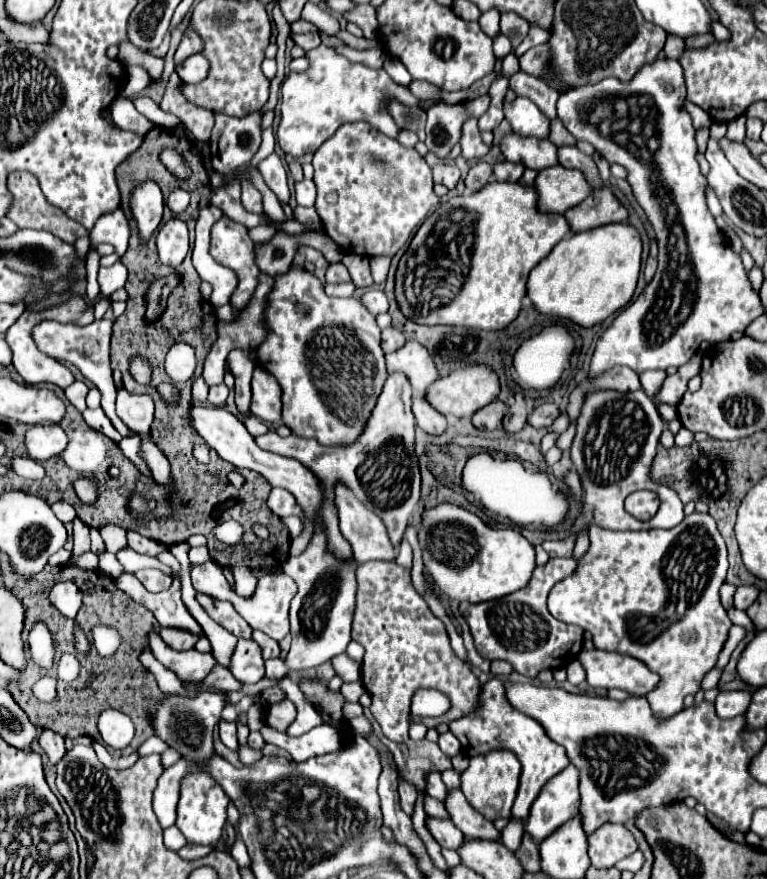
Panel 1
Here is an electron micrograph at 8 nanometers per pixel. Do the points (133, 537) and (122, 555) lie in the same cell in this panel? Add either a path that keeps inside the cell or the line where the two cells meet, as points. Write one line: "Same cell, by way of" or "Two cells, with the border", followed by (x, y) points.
Two cells, with the border (127, 545), (130, 546), (130, 548), (133, 548), (136, 552), (138, 552), (138, 554), (147, 555), (147, 557), (156, 556)

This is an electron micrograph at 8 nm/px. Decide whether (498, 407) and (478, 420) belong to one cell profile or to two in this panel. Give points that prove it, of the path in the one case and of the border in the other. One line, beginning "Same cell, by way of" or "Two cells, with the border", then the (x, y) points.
Same cell, by way of (488, 412)

